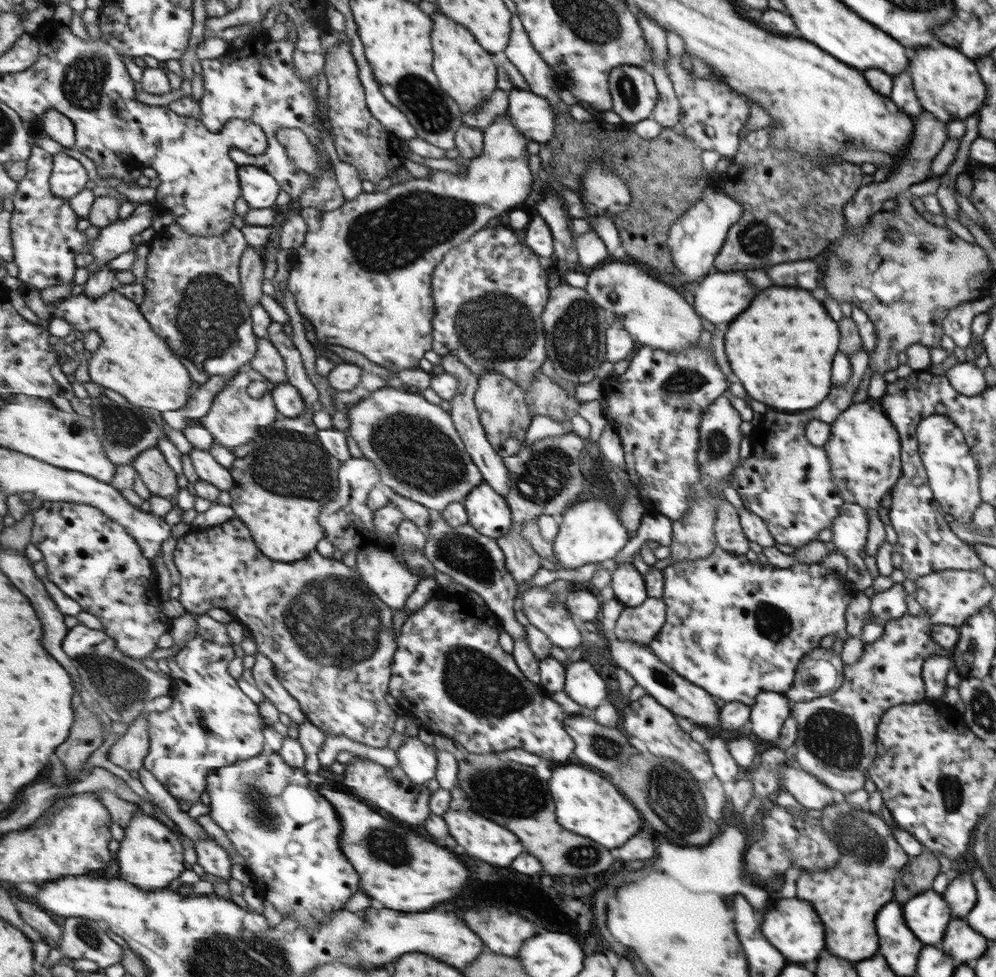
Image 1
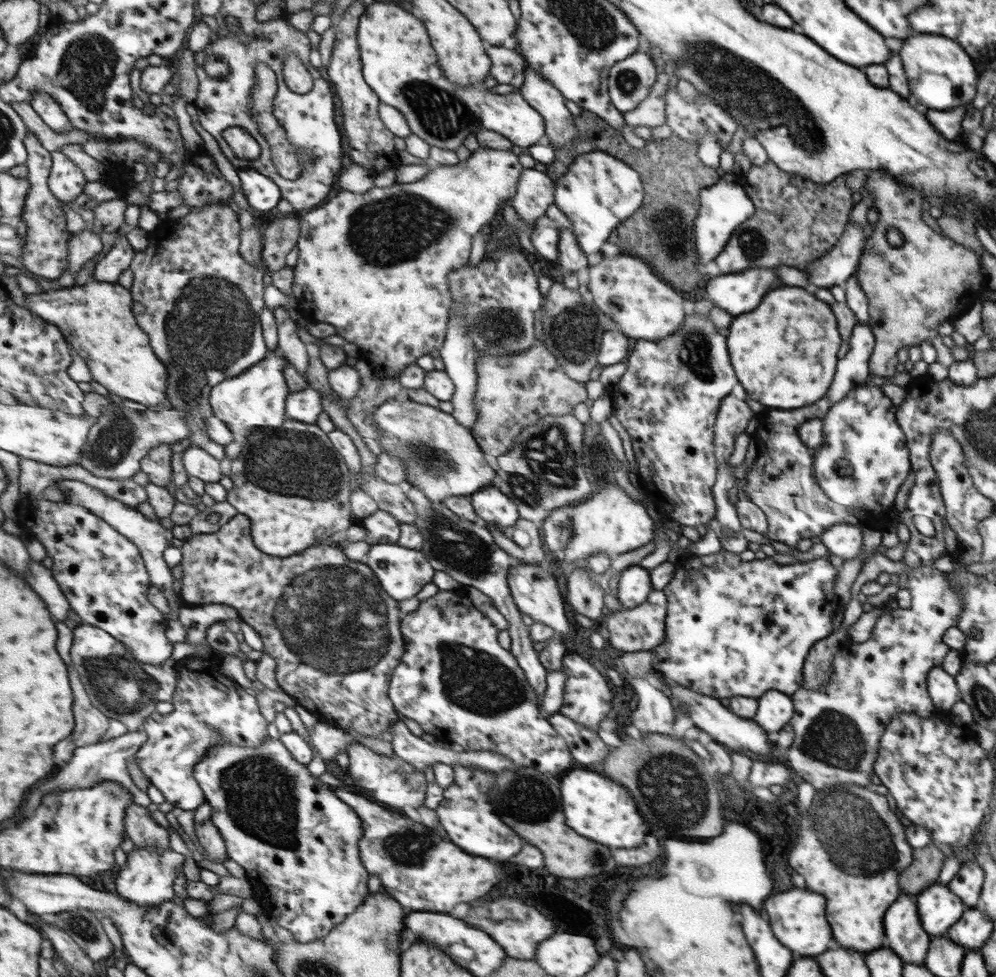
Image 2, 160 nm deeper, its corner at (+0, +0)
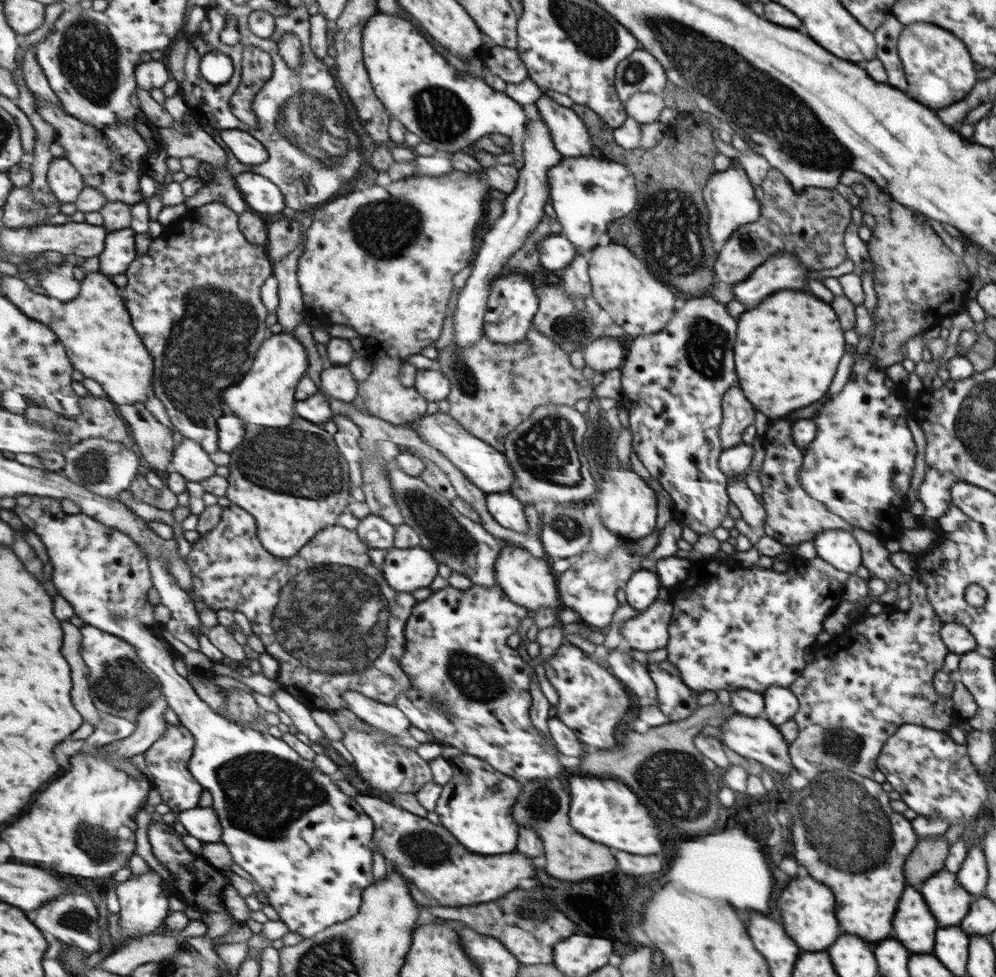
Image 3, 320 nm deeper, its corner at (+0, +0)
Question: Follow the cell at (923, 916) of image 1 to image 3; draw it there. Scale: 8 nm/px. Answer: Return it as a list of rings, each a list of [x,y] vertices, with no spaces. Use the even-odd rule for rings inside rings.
[[[941,870],[925,879],[919,888],[926,904],[933,908],[938,930],[944,926],[958,925],[967,914],[971,900],[969,892],[957,883],[954,872]]]

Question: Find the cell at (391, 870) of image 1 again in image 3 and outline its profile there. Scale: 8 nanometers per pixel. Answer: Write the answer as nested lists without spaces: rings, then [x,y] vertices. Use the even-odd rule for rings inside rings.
[[[355,796],[365,814],[376,824],[374,842],[385,858],[387,868],[413,880],[413,896],[425,906],[469,906],[475,902],[499,900],[515,890],[523,878],[537,872],[535,860],[521,854],[481,856],[467,850],[445,826],[435,826],[431,820],[407,812],[384,798]]]

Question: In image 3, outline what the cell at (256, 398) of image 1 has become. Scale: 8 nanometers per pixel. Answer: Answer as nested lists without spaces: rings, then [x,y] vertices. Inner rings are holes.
[[[280,332],[261,346],[245,379],[239,385],[225,389],[219,396],[228,413],[239,415],[247,424],[287,427],[297,417],[297,385],[309,370],[309,360],[309,352],[303,342],[299,342],[293,333]]]

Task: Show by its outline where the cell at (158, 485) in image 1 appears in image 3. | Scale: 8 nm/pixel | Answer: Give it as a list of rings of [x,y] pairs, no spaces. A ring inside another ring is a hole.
[[[118,404],[117,409],[132,431],[133,442],[140,450],[143,462],[153,470],[167,471],[176,448],[174,431],[161,424],[145,407]]]

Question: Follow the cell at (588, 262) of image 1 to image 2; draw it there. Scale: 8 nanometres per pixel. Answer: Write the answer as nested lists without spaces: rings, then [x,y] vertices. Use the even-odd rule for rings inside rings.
[[[591,150],[577,155],[557,180],[554,181],[553,203],[571,222],[579,248],[587,254],[599,251],[611,230],[625,220],[641,204],[644,188],[639,176],[624,162],[604,152]]]

